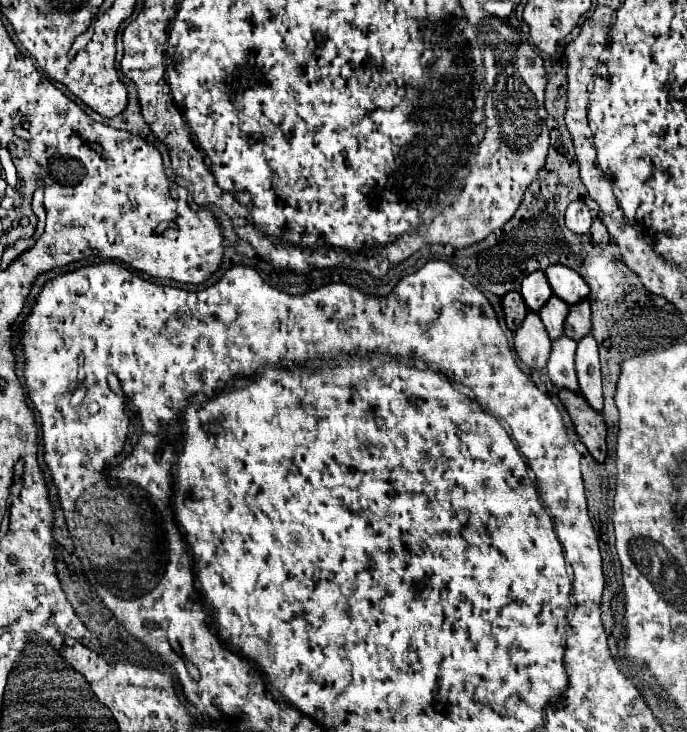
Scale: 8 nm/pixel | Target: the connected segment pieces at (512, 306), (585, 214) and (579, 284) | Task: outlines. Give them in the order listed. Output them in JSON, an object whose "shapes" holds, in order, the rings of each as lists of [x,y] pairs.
{"shapes":[[[[509,292],[503,296],[503,310],[505,310],[505,324],[511,332],[519,330],[527,316],[527,306],[519,292]]],[[[583,200],[571,202],[567,206],[565,224],[569,230],[573,230],[575,234],[587,234],[591,228],[591,222],[593,222],[593,216],[591,216],[591,212]]],[[[549,266],[545,270],[545,276],[551,284],[551,290],[557,298],[567,302],[569,306],[585,300],[589,296],[589,286],[587,282],[567,266]]]]}

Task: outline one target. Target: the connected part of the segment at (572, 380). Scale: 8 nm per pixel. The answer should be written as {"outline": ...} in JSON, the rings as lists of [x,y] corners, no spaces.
{"outline":[[[561,336],[557,342],[553,342],[551,358],[547,362],[547,374],[557,390],[565,388],[581,394],[575,374],[575,350],[577,350],[577,342],[567,336]]]}

